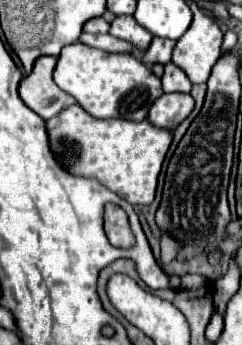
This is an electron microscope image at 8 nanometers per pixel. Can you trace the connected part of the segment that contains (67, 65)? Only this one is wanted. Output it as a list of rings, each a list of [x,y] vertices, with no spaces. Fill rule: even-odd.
[[[81,41],[63,47],[53,73],[55,83],[75,97],[75,101],[93,117],[121,117],[131,121],[147,119],[151,105],[163,95],[161,79],[135,55],[107,53],[83,45]]]

